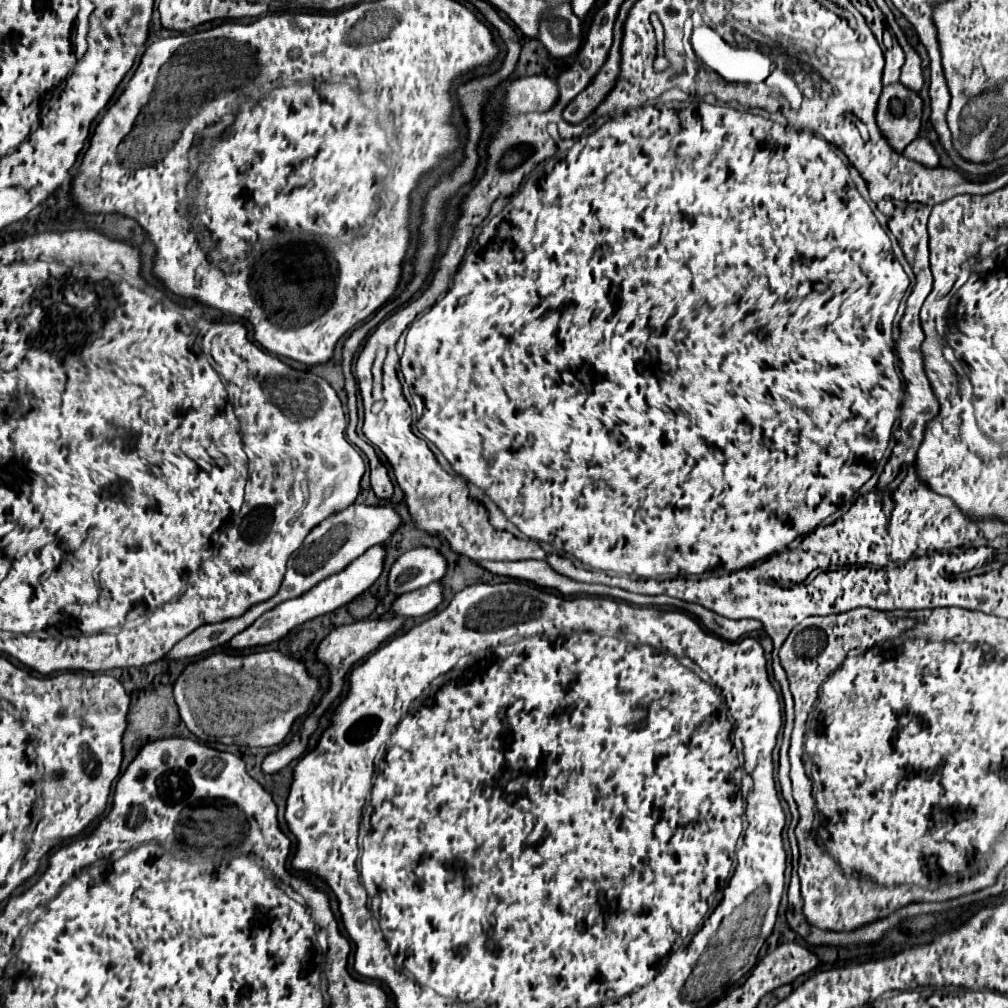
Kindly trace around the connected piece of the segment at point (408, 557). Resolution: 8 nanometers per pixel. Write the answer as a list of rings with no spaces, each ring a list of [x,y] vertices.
[[[420,547],[412,549],[396,559],[388,575],[388,587],[396,595],[420,589],[432,581],[438,581],[446,573],[446,559],[438,549]]]

